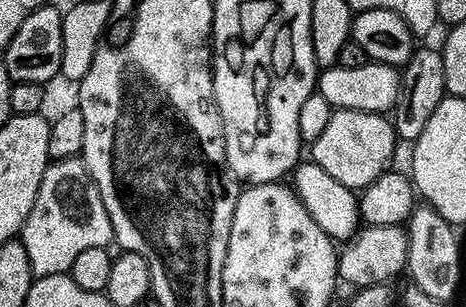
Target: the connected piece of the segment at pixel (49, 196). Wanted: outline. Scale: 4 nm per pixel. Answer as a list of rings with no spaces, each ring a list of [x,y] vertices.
[[[82,160],[51,161],[41,179],[35,204],[39,217],[38,276],[70,274],[73,259],[77,259],[81,251],[89,247],[107,249],[112,244],[113,234],[105,203],[101,203],[101,195]]]

